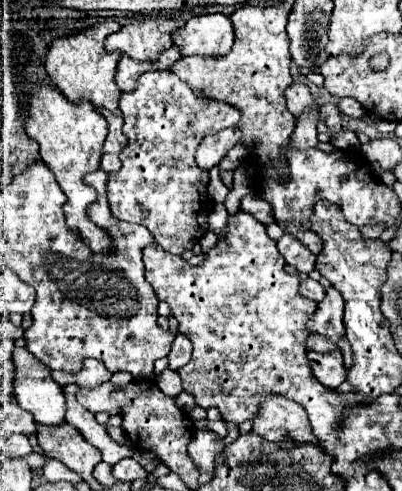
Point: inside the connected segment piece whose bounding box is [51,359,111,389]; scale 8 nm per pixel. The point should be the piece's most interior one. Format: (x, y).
(93, 373)

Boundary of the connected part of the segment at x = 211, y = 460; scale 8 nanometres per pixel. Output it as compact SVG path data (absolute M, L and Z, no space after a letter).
M195 431L189 443L189 455L201 473L215 471L215 459L223 455L225 441L213 431Z

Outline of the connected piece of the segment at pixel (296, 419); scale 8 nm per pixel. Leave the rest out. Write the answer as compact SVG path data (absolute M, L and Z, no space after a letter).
M269 397L269 401L265 401L259 409L259 417L253 419L253 431L277 445L281 445L285 439L293 441L295 445L317 445L307 413L287 397Z

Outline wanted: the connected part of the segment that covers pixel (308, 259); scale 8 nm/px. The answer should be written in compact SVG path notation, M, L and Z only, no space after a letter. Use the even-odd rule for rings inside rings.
M285 233L285 237L277 241L277 247L285 263L295 267L299 273L311 273L315 269L315 255L291 233Z

